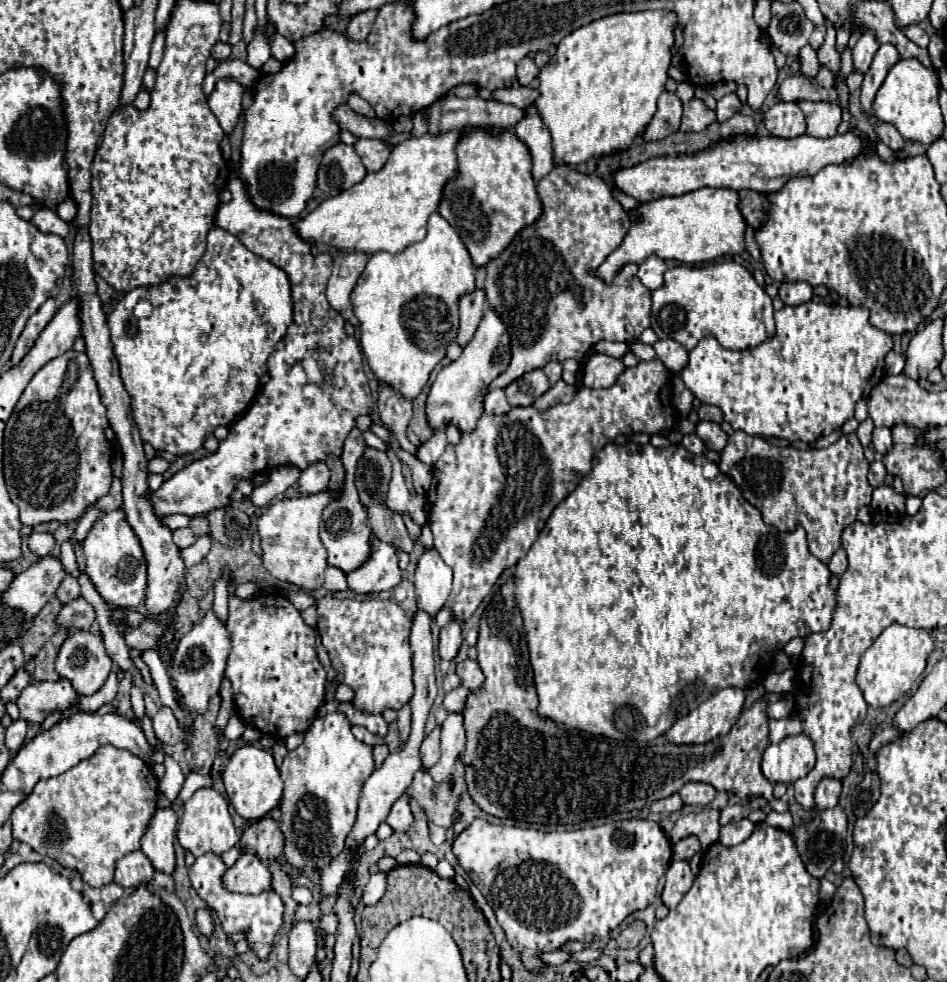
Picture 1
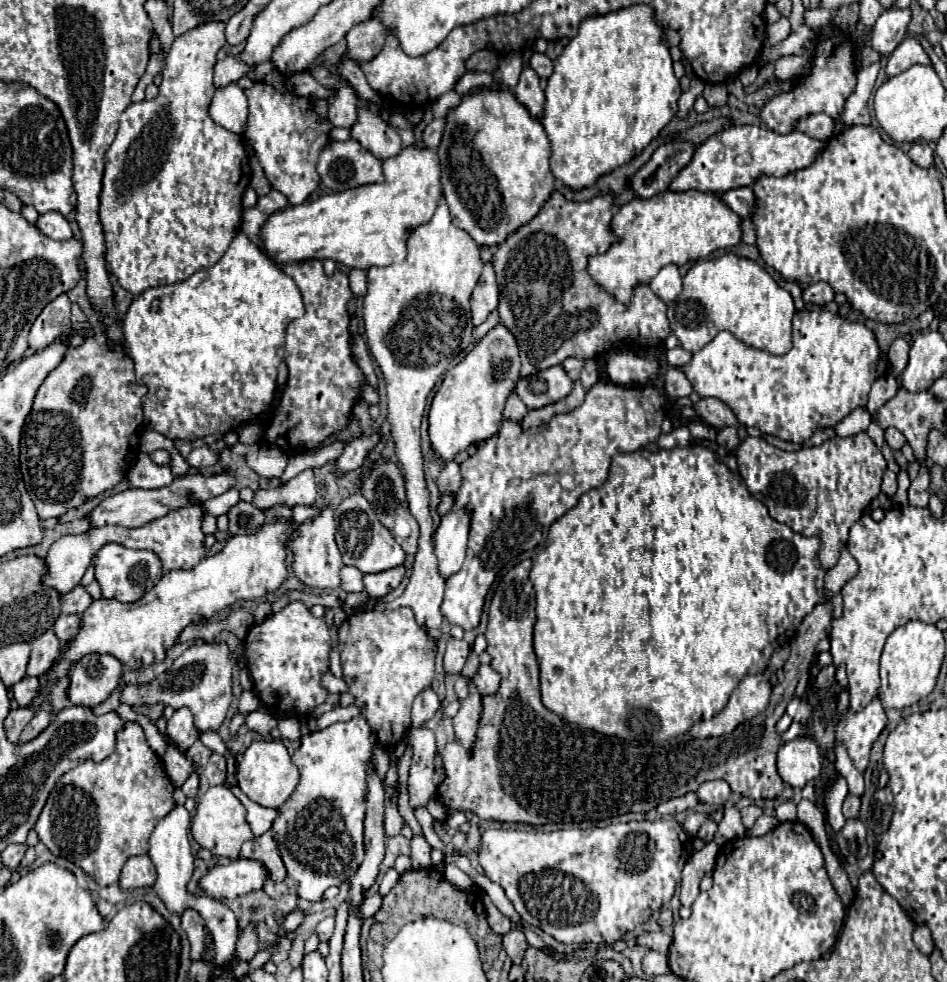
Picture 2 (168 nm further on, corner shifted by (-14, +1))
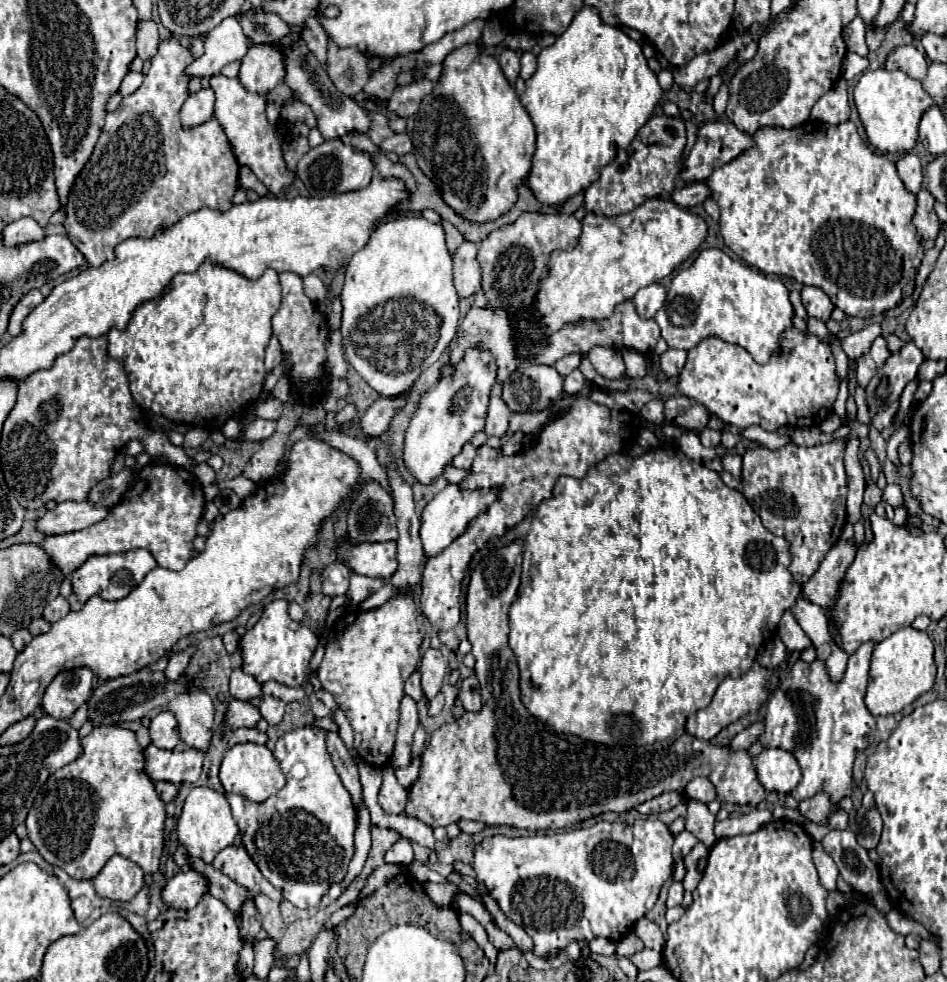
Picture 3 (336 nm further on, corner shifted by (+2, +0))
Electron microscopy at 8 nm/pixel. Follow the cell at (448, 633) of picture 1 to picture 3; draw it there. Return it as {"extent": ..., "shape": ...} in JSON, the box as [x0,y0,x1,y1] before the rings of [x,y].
{"extent":[422,649,448,699],"shape":[[[428,649],[422,657],[422,691],[428,699],[432,699],[440,687],[442,687],[442,679],[446,675],[446,669],[448,669],[448,663],[446,659],[442,657],[440,649]]]}

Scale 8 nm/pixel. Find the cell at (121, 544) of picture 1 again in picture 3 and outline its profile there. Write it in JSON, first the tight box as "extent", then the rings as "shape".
{"extent":[70,549,156,603],"shape":[[[132,549],[128,553],[110,553],[110,555],[92,555],[72,573],[70,581],[80,603],[86,603],[92,595],[100,595],[106,601],[118,601],[126,597],[154,567],[156,559],[146,549]]]}

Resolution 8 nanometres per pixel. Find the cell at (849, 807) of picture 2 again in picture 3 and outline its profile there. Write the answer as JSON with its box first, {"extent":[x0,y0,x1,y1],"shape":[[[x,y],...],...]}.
{"extent":[828,807,848,829],"shape":[[[836,807],[836,809],[832,811],[830,819],[828,819],[828,825],[830,825],[832,829],[844,829],[844,827],[848,825],[848,813],[846,813],[844,809]]]}

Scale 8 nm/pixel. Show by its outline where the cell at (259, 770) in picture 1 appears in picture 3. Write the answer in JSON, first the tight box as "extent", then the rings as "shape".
{"extent":[220,743,286,803],"shape":[[[240,743],[226,751],[220,765],[220,781],[228,793],[238,793],[254,803],[266,801],[270,795],[278,793],[286,785],[280,763],[274,759],[272,751],[266,745],[256,743]]]}

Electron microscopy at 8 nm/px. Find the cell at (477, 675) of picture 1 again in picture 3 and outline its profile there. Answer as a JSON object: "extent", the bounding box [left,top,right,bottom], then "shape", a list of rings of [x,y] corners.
{"extent":[458,675,482,711],"shape":[[[474,675],[462,679],[458,697],[460,697],[460,701],[462,701],[462,705],[464,705],[466,711],[480,709],[480,705],[482,705],[480,703],[480,685],[478,685],[478,679]]]}

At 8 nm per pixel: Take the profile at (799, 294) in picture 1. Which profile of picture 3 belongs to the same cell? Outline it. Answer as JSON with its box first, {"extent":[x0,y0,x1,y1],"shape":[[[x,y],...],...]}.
{"extent":[800,287,834,321],"shape":[[[804,287],[800,297],[802,297],[802,305],[808,311],[808,315],[822,319],[822,321],[826,321],[830,317],[834,305],[830,303],[828,295],[820,287]]]}

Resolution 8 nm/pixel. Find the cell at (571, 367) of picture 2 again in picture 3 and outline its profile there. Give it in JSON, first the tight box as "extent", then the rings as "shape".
{"extent":[554,353,582,377],"shape":[[[572,353],[572,355],[562,357],[560,361],[556,361],[556,363],[554,363],[554,369],[556,369],[562,377],[566,377],[568,373],[572,373],[572,371],[580,365],[580,361],[582,361],[582,357],[576,355],[576,353]]]}

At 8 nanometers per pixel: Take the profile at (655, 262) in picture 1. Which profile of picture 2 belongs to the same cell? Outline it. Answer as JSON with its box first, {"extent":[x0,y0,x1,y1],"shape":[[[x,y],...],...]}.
{"extent":[650,264,682,304],"shape":[[[674,264],[664,266],[658,272],[658,276],[650,282],[650,288],[652,288],[652,292],[660,300],[664,300],[666,304],[670,304],[682,292],[682,276],[680,276],[678,268]]]}

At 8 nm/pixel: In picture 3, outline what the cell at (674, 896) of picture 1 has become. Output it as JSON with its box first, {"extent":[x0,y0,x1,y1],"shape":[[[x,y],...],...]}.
{"extent":[668,881,684,907],"shape":[[[674,881],[670,885],[670,891],[668,891],[668,907],[676,907],[682,903],[682,895],[684,895],[684,887],[680,881]]]}

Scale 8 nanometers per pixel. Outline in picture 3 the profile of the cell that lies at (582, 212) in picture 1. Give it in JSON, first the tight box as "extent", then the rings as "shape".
{"extent":[478,213,660,365],"shape":[[[522,213],[514,223],[492,231],[478,247],[478,263],[482,267],[482,291],[488,299],[490,309],[504,309],[510,315],[510,325],[514,329],[516,355],[522,361],[532,361],[538,365],[554,365],[558,359],[578,353],[586,355],[592,347],[630,347],[638,353],[652,351],[660,339],[660,327],[654,319],[644,319],[638,315],[634,303],[628,299],[620,303],[610,319],[602,321],[576,321],[566,323],[558,333],[546,335],[546,327],[534,313],[536,295],[540,281],[548,275],[550,255],[556,249],[574,249],[582,235],[582,221],[576,215],[544,215],[544,213]]]}

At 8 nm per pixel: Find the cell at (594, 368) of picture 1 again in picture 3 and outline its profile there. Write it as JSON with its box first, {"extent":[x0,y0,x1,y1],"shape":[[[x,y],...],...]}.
{"extent":[586,347,626,381],"shape":[[[594,347],[588,351],[586,355],[596,373],[602,375],[604,379],[608,381],[614,381],[614,379],[622,379],[626,375],[626,365],[622,361],[622,355],[616,351],[616,349],[608,349],[608,347]]]}

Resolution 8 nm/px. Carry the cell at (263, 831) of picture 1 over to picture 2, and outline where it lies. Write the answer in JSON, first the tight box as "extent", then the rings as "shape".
{"extent":[240,830,286,882],"shape":[[[268,830],[266,834],[262,834],[258,838],[248,840],[240,850],[240,858],[262,862],[268,872],[268,878],[274,882],[282,882],[286,878],[286,868],[282,864],[280,854],[278,854],[278,846],[274,842],[272,830]]]}

